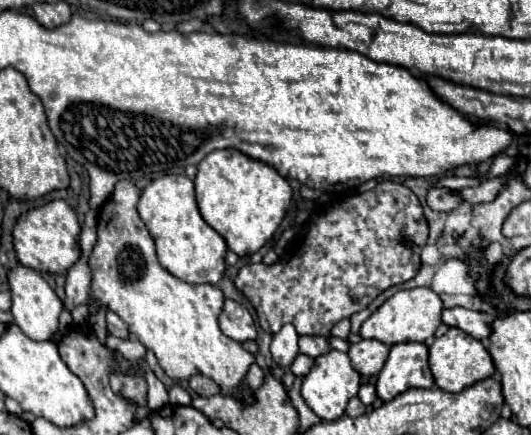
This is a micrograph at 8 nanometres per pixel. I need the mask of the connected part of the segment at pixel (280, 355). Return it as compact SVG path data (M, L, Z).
M291 323L283 325L281 331L277 335L273 335L271 355L273 355L273 361L279 367L287 369L293 363L293 359L299 355L297 341L299 341L299 335L297 335L297 331L295 331L295 327Z

